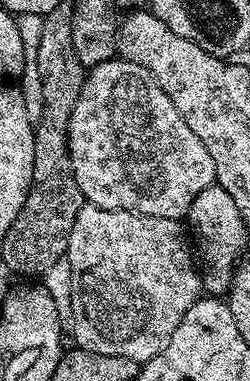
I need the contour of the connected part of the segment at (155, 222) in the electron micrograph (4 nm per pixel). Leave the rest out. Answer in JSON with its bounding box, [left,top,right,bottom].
[65,203,203,365]

